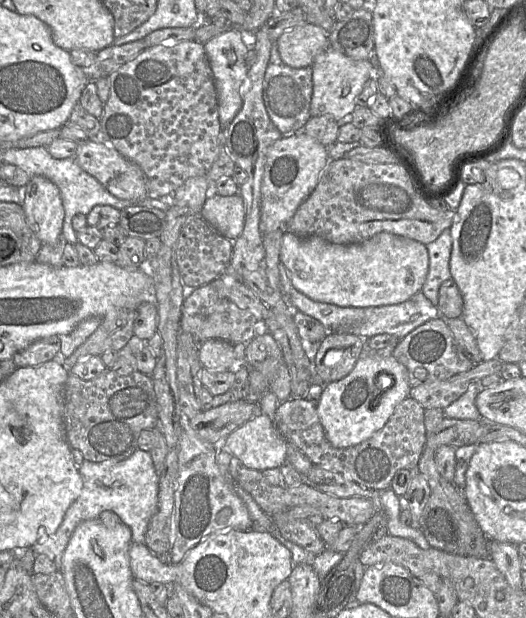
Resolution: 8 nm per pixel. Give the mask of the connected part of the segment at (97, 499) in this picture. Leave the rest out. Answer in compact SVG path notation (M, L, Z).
M137 449L130 457L118 462L96 463L84 460L79 473L83 480L81 494L67 509L57 531L32 546L36 557L41 554L51 556L57 571L61 571L62 557L74 530L83 521L99 519L103 511L112 511L123 524L130 527L132 542L145 544L148 524L157 510L159 474L154 468L149 452Z

